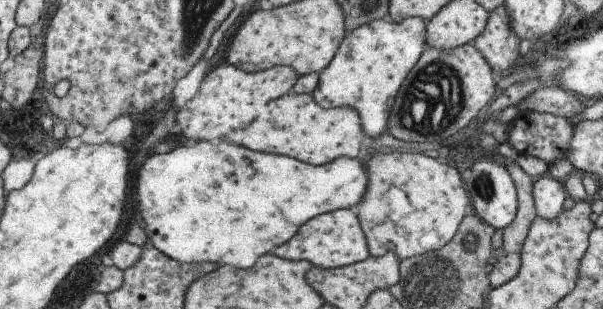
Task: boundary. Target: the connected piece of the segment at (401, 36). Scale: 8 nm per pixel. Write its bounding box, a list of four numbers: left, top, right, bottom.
[293,16,426,139]

